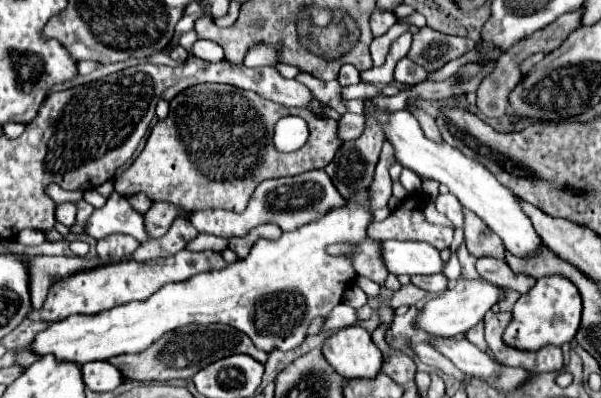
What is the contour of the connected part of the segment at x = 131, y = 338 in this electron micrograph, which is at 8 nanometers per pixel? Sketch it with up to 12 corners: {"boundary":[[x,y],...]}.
{"boundary":[[368,191],[222,271],[40,331],[58,361],[138,353],[190,323],[298,347],[356,277]]}

